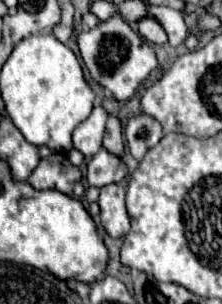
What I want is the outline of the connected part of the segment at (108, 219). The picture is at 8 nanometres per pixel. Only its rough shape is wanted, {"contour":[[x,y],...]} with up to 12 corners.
{"contour":[[109,184],[99,196],[101,224],[111,238],[129,232],[125,186]]}

